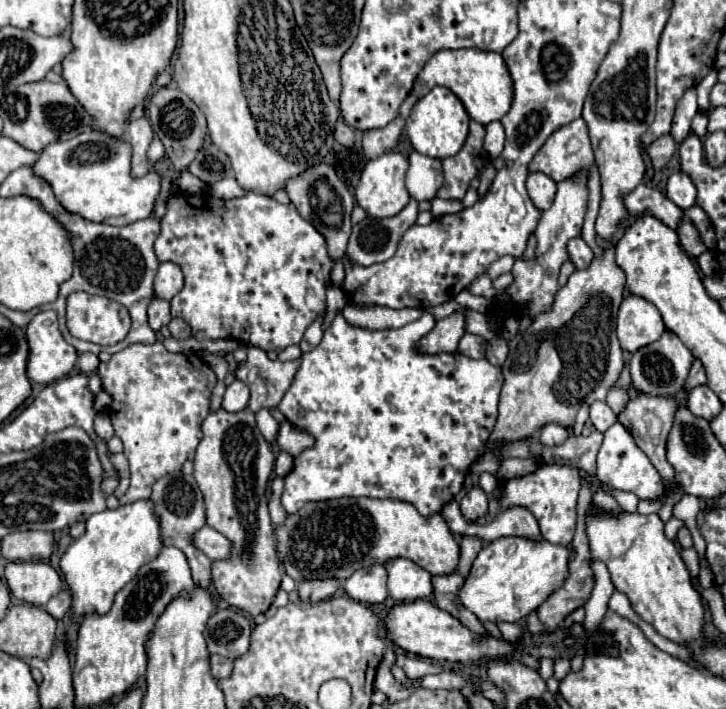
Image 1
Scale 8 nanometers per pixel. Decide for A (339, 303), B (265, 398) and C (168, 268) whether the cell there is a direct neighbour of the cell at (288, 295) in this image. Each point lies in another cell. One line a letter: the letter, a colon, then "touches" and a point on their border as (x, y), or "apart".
A: touches (325, 299)
B: touches (258, 347)
C: touches (181, 272)

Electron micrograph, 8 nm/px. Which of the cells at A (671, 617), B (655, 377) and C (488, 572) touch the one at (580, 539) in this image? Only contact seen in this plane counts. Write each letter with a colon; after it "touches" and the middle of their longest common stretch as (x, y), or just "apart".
A: touches (587, 536)
B: apart
C: touches (557, 587)

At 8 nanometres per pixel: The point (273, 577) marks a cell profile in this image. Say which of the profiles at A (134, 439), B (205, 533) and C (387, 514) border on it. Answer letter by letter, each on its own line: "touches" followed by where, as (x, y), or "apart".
A: touches (202, 435)
B: touches (222, 535)
C: touches (275, 547)

